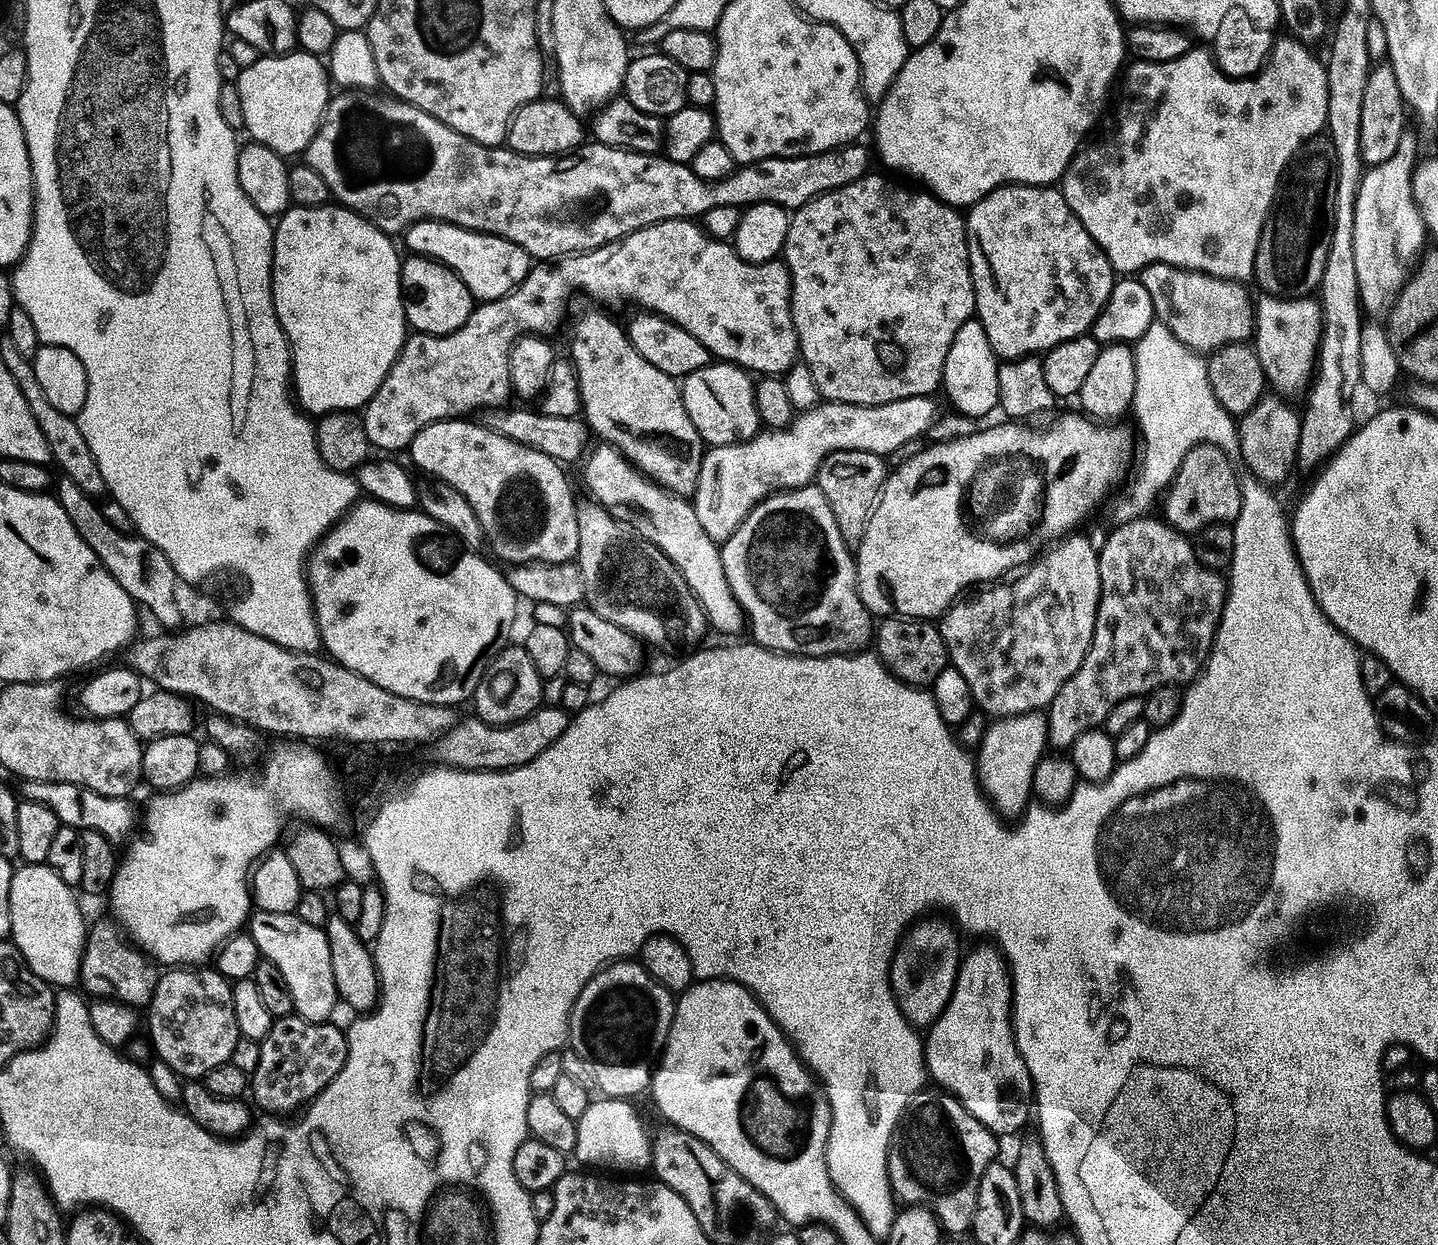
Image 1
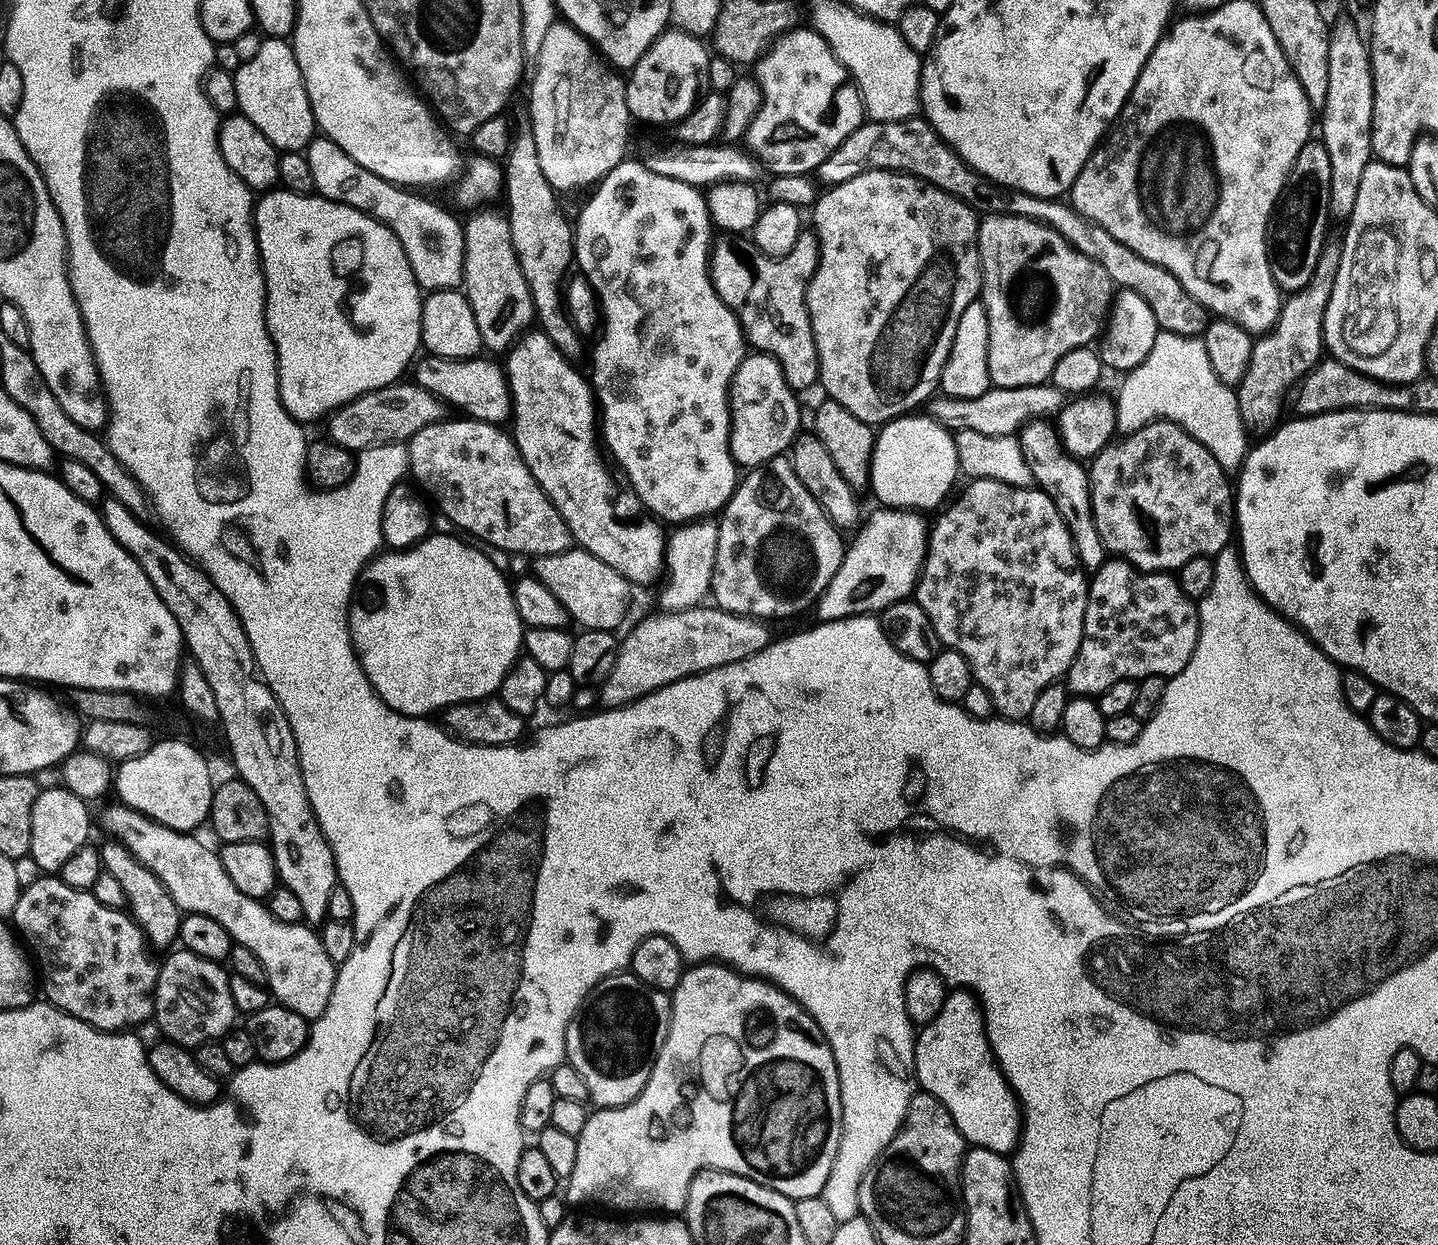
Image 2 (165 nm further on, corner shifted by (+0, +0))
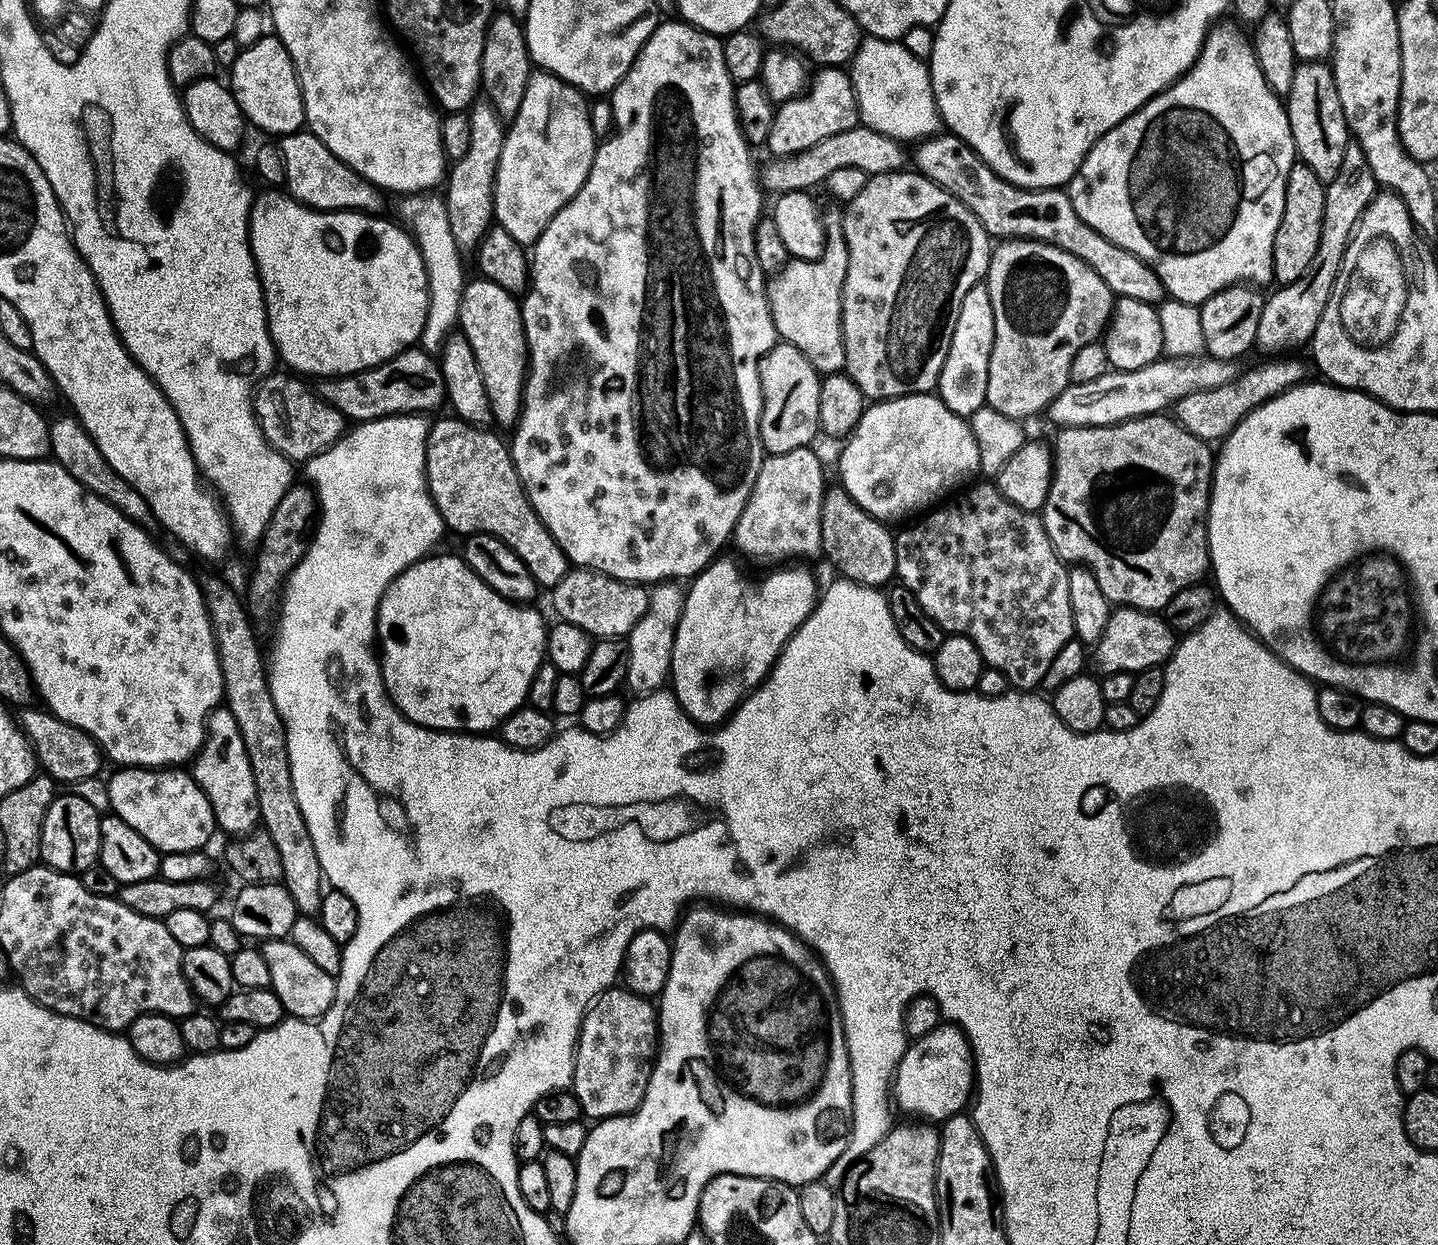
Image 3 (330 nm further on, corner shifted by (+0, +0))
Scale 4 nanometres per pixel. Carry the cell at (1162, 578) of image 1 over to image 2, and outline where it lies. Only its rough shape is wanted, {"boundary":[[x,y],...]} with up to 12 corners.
{"boundary":[[1175,575],[1091,577],[1073,697],[1177,676],[1200,609]]}

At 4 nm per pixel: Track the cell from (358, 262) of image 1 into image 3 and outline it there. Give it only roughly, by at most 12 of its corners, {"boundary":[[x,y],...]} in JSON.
{"boundary":[[255,197],[279,359],[353,376],[421,343],[399,223]]}

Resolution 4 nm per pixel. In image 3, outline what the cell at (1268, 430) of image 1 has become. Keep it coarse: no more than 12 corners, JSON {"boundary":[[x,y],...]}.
{"boundary":[[1349,143],[1329,181],[1314,270],[1265,301],[1257,347],[1311,343],[1352,235],[1378,194]]}

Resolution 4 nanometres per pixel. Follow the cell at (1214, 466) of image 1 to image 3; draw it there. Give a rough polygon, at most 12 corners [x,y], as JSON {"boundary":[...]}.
{"boundary":[[1167,415],[1065,428],[1042,519],[1114,605],[1209,575],[1214,452]]}

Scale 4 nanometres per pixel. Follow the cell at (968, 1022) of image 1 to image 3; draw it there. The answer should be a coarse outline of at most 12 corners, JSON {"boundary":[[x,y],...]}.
{"boundary":[[944,1022],[896,1071],[905,1117],[943,1122],[969,1107],[972,1041]]}

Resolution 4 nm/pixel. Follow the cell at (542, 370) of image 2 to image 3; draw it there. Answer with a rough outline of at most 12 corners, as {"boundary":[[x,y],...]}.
{"boundary":[[485,278],[458,328],[495,423],[512,430],[530,367],[522,304]]}

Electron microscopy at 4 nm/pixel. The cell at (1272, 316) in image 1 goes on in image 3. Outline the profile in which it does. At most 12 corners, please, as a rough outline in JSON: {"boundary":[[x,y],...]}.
{"boundary":[[1220,22],[1103,136],[1078,218],[1201,306],[1272,284],[1298,163]]}

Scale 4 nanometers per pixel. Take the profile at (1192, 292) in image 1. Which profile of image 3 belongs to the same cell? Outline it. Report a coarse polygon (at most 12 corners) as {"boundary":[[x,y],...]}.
{"boundary":[[962,138],[919,141],[915,171],[997,241],[1074,254],[1113,297],[1164,303],[1154,268],[1086,226],[1067,191],[1003,180]]}

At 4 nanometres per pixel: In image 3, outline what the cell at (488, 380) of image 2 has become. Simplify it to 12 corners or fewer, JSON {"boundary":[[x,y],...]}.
{"boundary":[[408,348],[328,378],[320,399],[356,426],[424,416],[448,398],[437,357]]}

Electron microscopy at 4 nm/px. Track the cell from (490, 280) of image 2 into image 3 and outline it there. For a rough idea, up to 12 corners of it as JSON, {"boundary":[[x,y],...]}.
{"boundary":[[495,106],[467,113],[470,150],[446,176],[450,230],[479,249],[496,215],[506,135]]}

